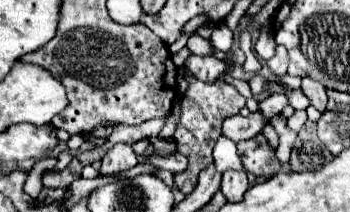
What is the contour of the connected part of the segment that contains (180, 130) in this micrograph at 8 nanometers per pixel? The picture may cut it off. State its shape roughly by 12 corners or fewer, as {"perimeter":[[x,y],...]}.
{"perimeter":[[225,80],[197,82],[181,100],[177,148],[189,168],[175,176],[183,194],[213,162],[223,120],[245,108]]}

